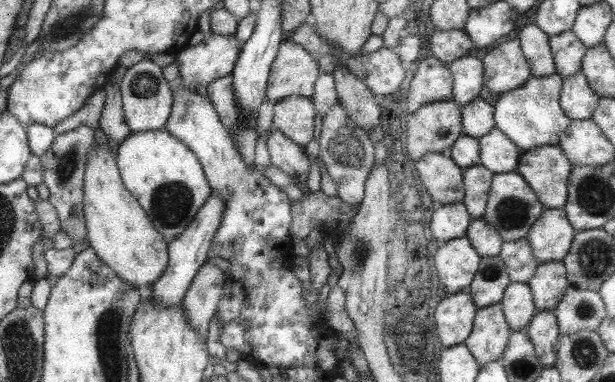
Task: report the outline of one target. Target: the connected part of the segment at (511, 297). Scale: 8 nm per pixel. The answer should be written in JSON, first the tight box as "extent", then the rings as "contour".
{"extent":[501,281,538,332],"contour":[[[512,281],[505,291],[501,304],[513,332],[526,329],[538,312],[537,304],[533,302],[532,288],[527,283]]]}

